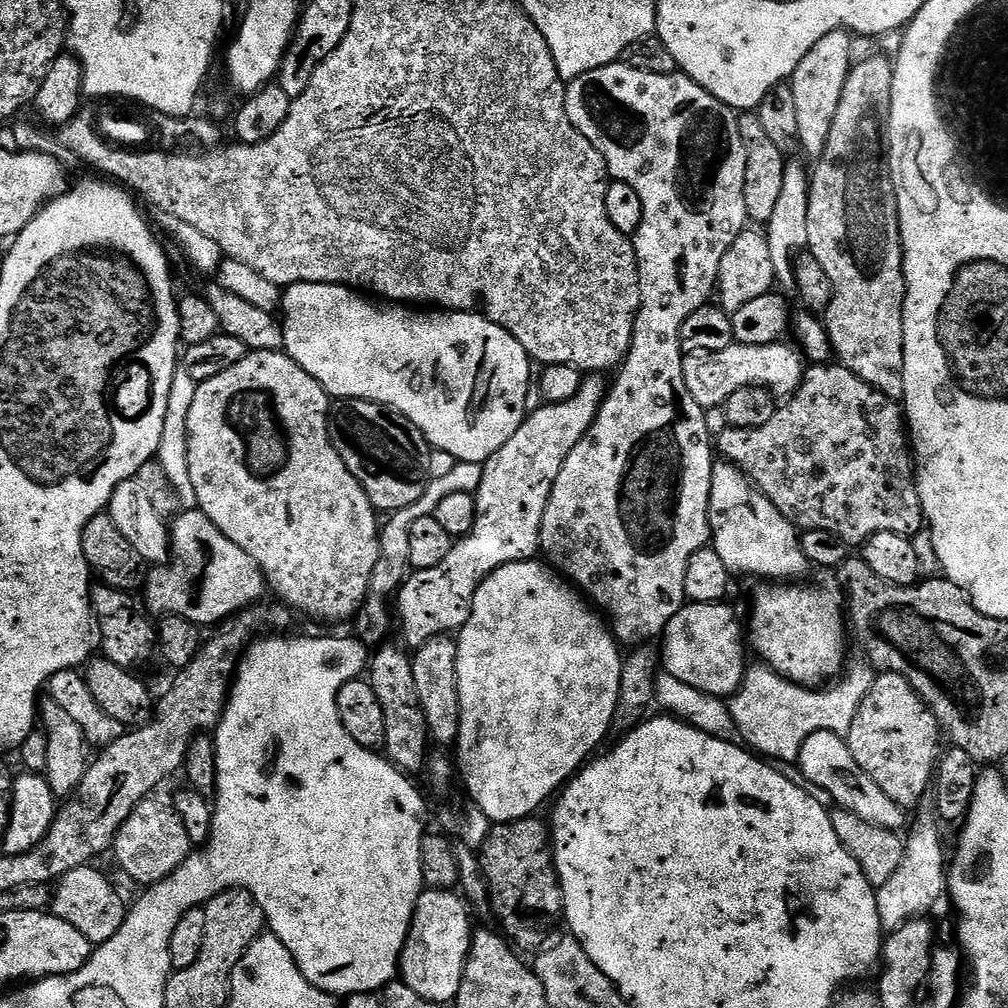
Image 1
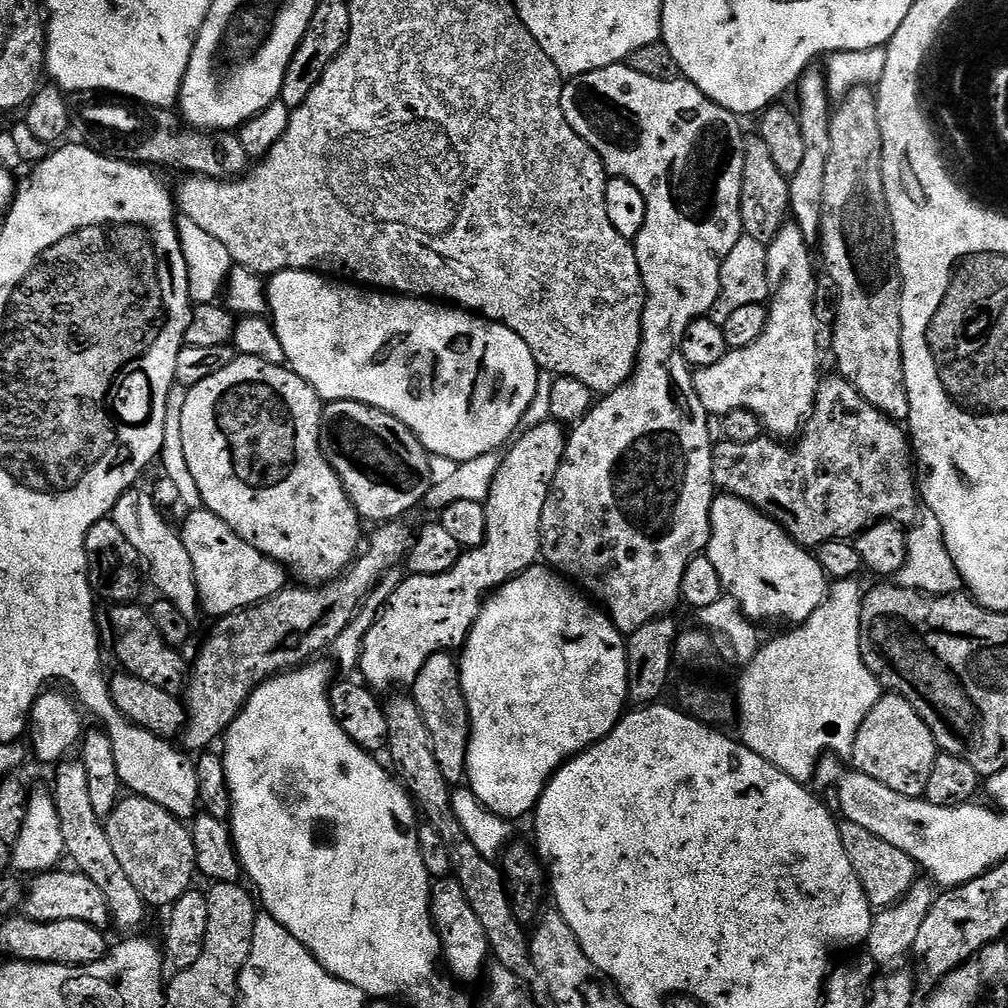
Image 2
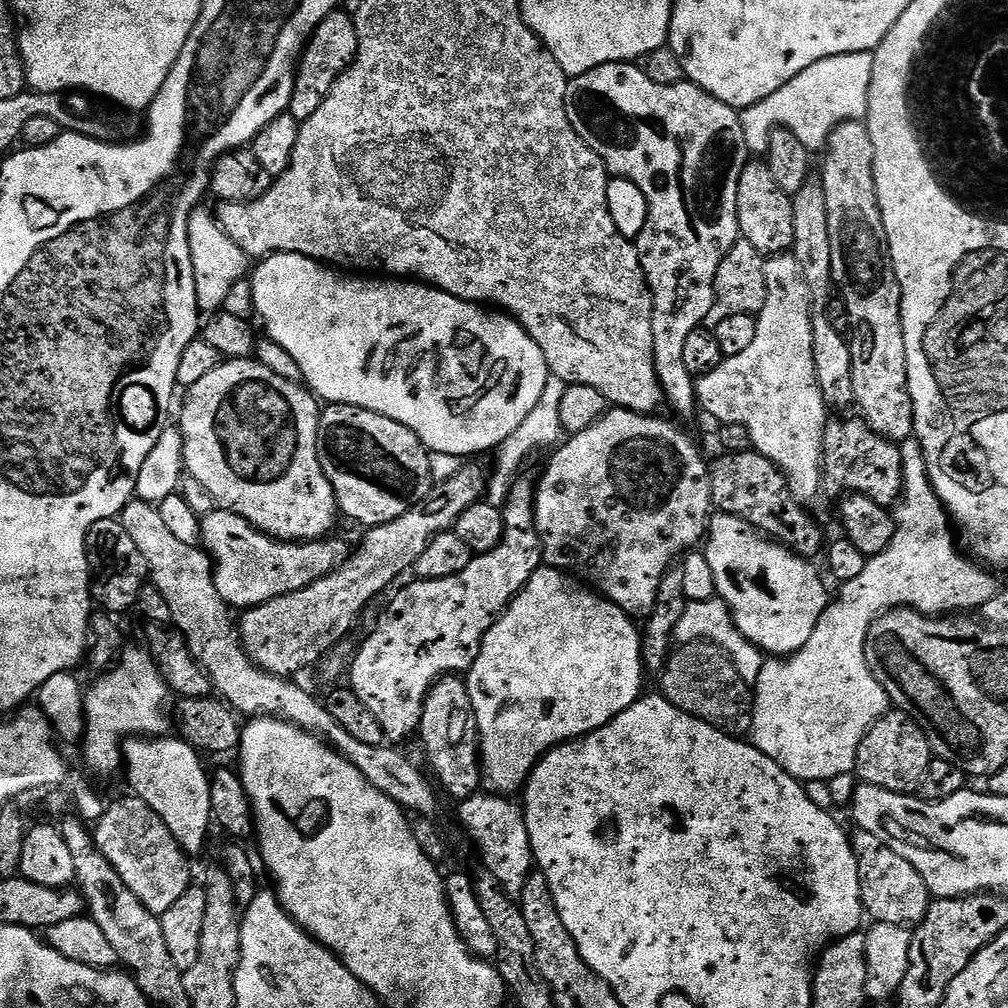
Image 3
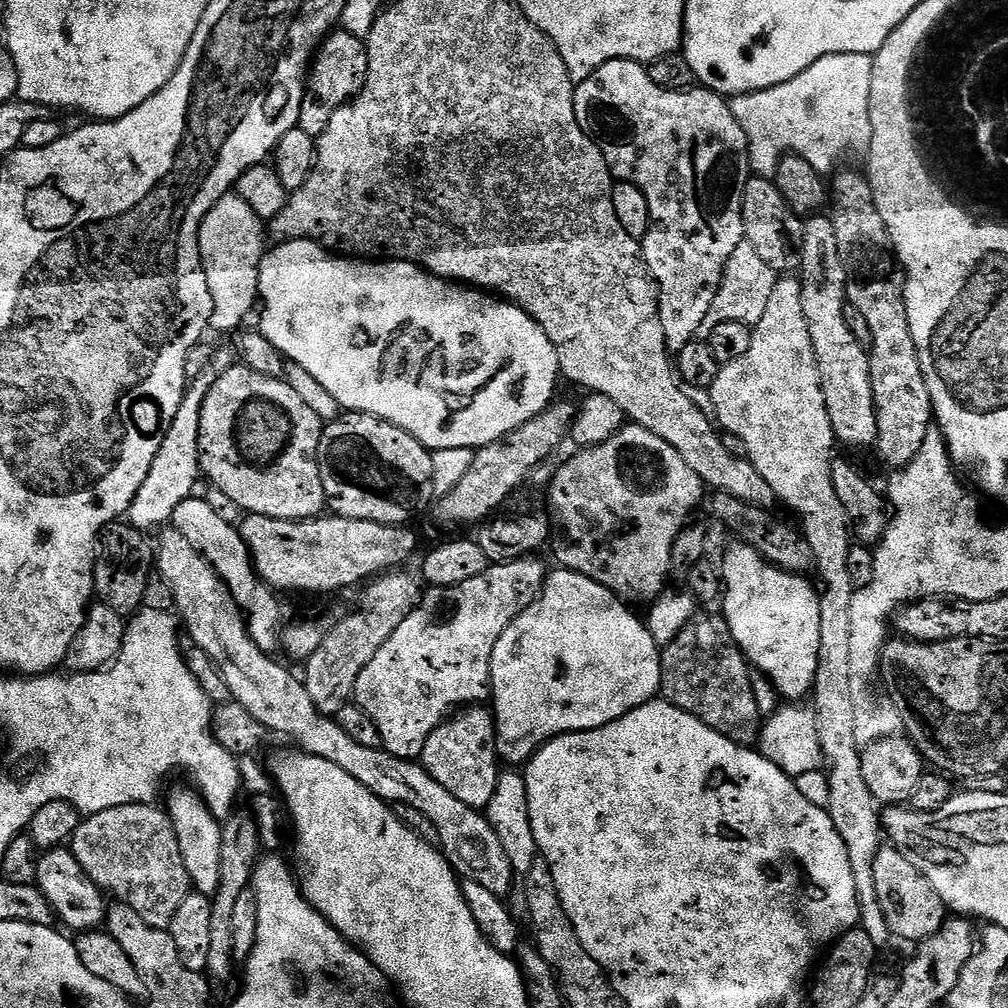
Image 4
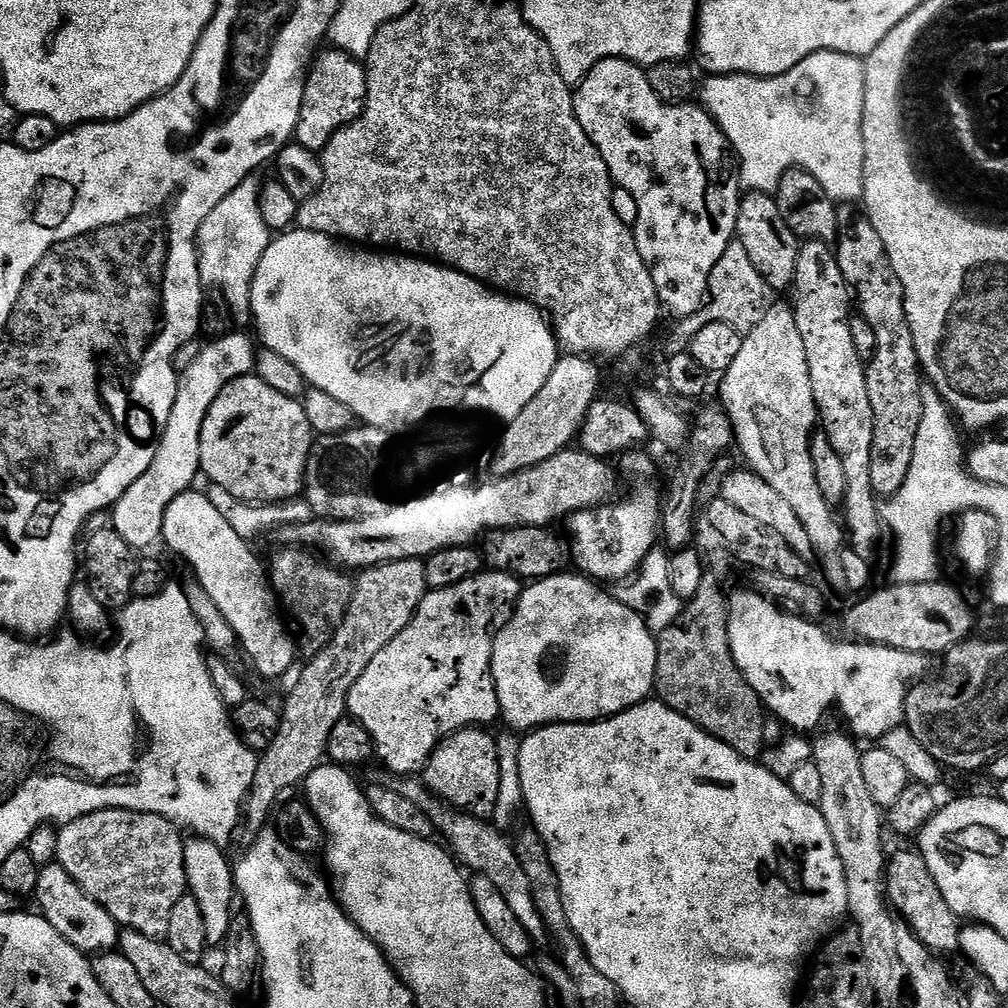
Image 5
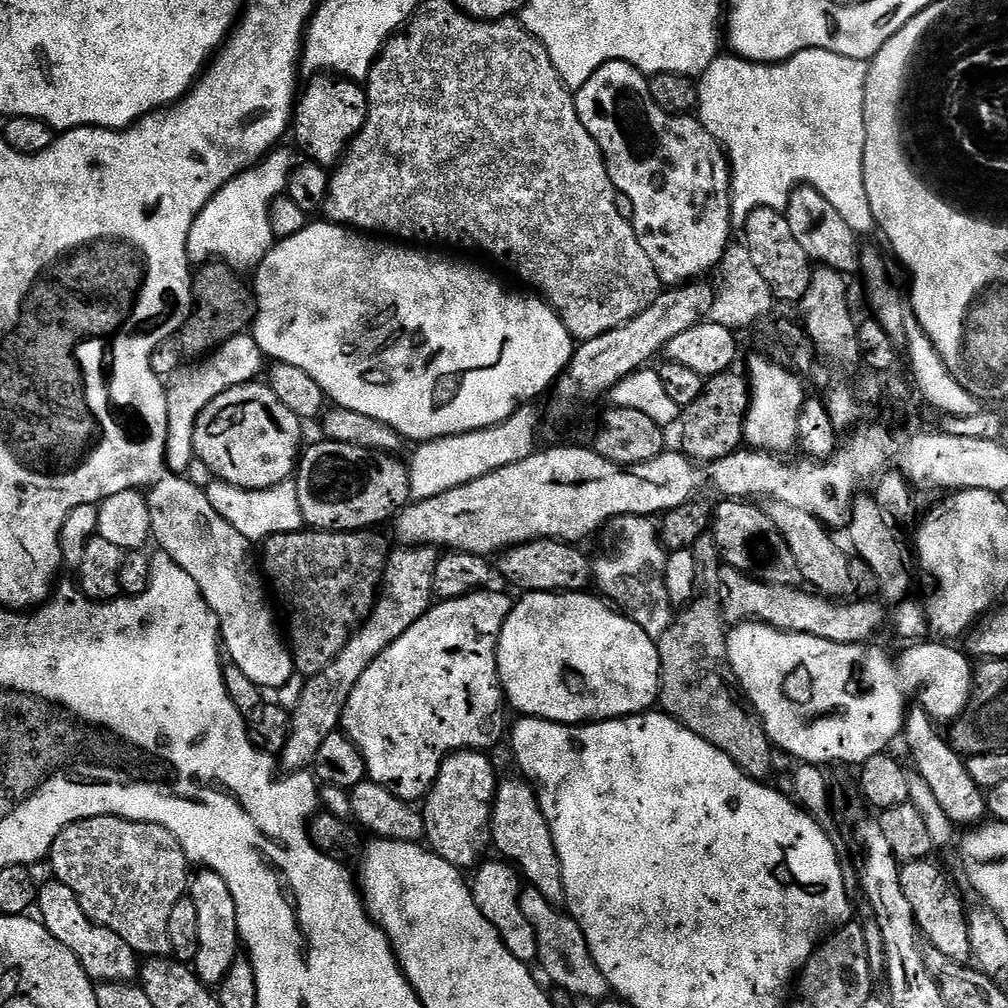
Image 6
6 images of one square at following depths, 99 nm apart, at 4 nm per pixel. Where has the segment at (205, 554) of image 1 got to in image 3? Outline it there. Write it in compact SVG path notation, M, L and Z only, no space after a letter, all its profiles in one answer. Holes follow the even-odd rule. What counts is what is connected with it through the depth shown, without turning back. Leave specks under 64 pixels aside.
M213 510L199 521L199 525L200 540L212 557L218 594L222 594L224 601L236 610L256 608L279 596L309 588L336 571L350 555L350 548L344 540L273 540L246 522L246 518L223 510Z

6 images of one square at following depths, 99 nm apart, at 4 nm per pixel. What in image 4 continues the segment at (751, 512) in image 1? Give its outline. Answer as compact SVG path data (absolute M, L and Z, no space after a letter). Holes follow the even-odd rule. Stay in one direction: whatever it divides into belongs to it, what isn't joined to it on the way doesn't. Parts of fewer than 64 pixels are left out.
M736 542L724 556L724 568L722 564L723 623L728 625L728 631L735 638L736 645L747 655L749 665L757 673L767 676L777 693L788 702L803 701L803 696L807 692L809 695L816 683L821 593L817 585L812 585L808 579L807 575L786 572L783 568L776 567L743 542Z

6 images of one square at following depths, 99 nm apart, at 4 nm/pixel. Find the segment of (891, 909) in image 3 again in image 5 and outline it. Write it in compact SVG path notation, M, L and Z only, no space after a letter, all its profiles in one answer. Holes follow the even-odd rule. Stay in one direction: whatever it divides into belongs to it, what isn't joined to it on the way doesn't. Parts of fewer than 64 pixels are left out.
M919 851L900 852L887 861L886 895L895 915L933 954L955 953L959 949L962 921L950 906L946 906L946 898L942 898L942 890L938 890L938 882L934 882L934 874L930 874Z

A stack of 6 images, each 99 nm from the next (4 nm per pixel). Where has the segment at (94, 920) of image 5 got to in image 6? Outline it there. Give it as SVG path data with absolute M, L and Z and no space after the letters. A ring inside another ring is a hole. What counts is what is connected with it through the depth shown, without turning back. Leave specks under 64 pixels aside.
M52 878L49 884L41 883L36 893L35 911L38 913L40 923L66 946L78 958L78 962L86 970L86 974L94 982L106 984L127 984L137 979L140 971L141 961L136 952L114 930L106 930L95 924L90 918L86 918L86 910L78 906L78 898L70 886L62 881Z

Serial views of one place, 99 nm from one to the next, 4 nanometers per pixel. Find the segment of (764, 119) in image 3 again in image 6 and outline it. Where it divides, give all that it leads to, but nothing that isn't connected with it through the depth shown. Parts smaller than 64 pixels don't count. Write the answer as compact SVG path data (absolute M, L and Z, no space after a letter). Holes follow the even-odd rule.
M811 48L810 50L802 50L798 54L794 54L788 60L781 60L779 64L756 64L753 60L743 60L741 56L735 54L721 54L703 76L699 77L698 87L698 119L704 125L704 129L710 133L715 139L720 141L720 147L724 149L724 155L727 156L729 165L732 170L732 223L736 226L743 226L746 218L750 218L750 214L759 208L773 208L779 212L784 212L788 207L788 199L795 188L799 188L801 184L809 184L814 190L818 190L818 194L822 194L826 198L826 202L830 202L830 206L834 206L834 210L838 210L838 214L842 214L842 218L846 218L846 226L850 226L850 230L854 230L857 237L864 238L868 231L876 228L876 219L874 218L874 210L870 210L870 198L866 198L866 182L864 181L864 147L866 146L866 126L864 125L864 87L866 86L866 78L868 77L868 64L862 60L854 58L846 58L842 54L834 54L825 48Z

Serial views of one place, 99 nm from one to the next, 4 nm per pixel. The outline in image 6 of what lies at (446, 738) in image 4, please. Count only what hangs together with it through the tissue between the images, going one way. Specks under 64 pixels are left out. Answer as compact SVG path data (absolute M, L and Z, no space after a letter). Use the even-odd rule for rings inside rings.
M461 750L452 752L442 762L438 778L422 801L424 813L424 840L438 858L446 858L450 866L461 870L472 870L485 859L484 851L492 844L492 803L496 797L498 775L487 751Z

